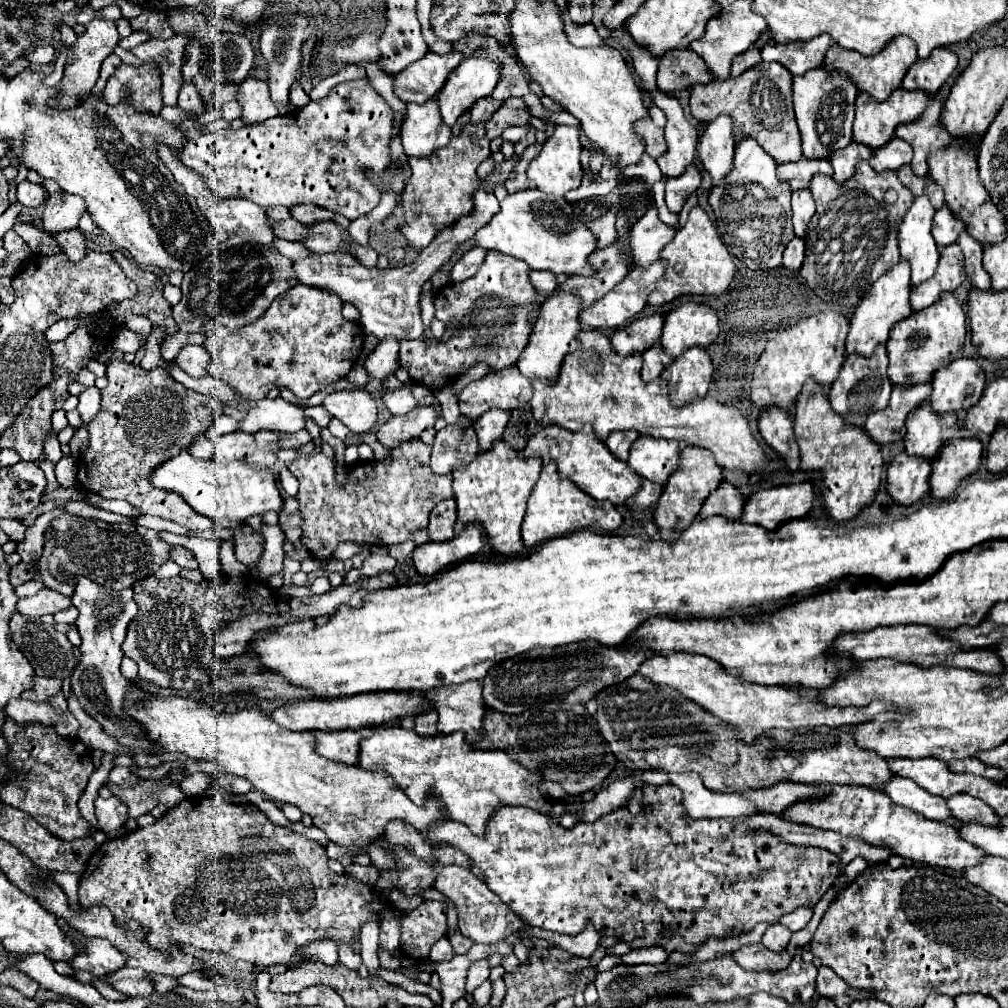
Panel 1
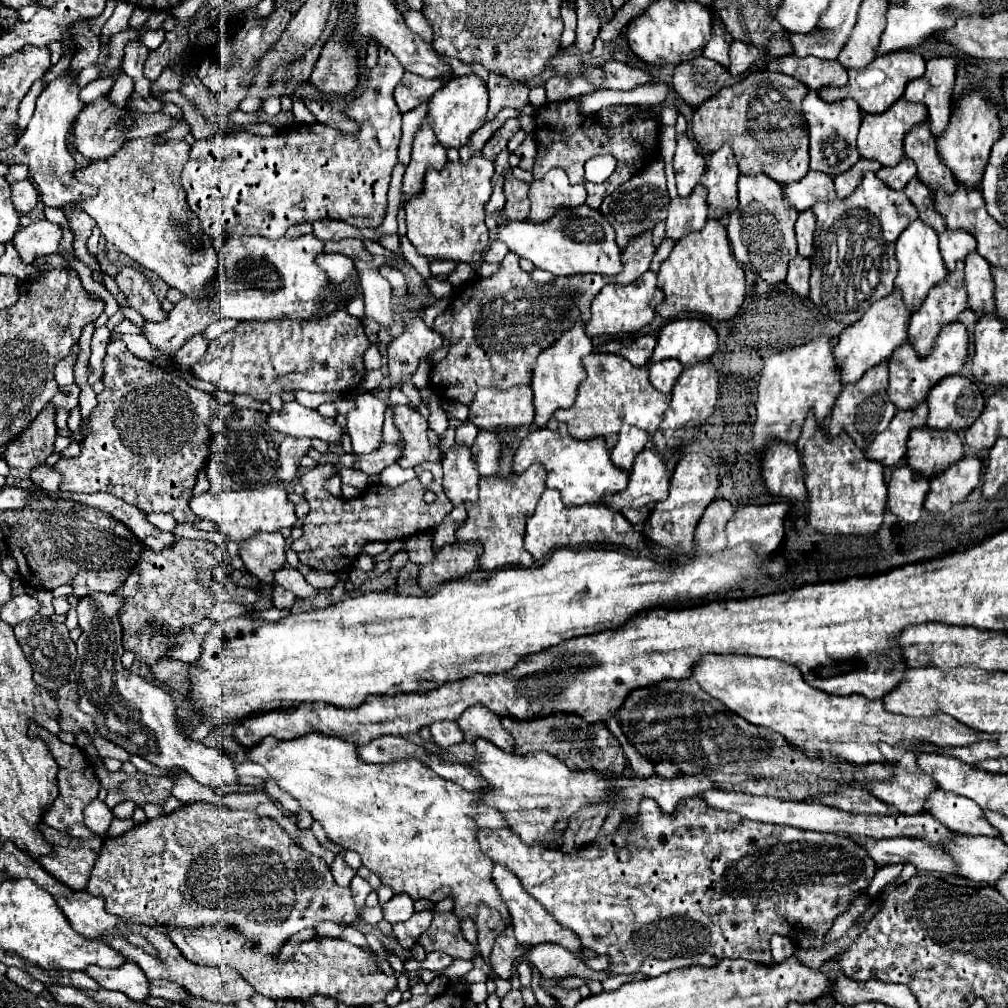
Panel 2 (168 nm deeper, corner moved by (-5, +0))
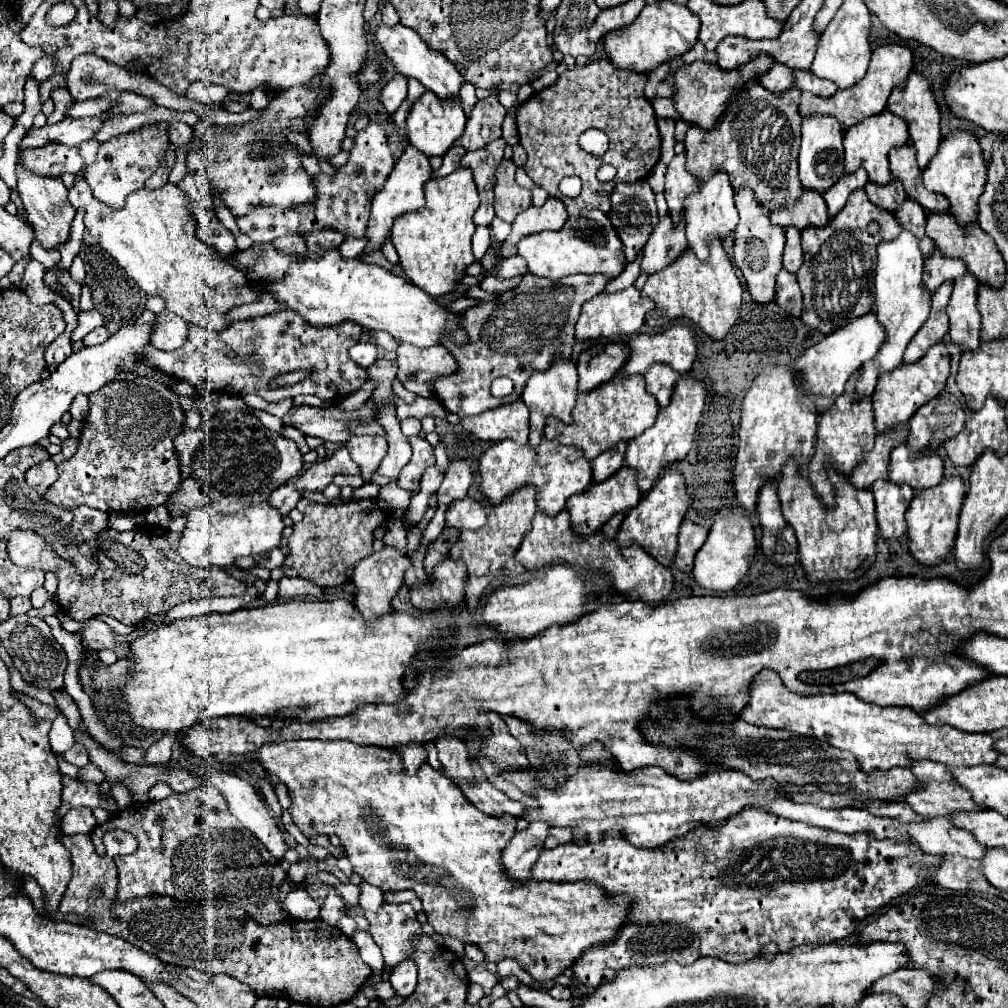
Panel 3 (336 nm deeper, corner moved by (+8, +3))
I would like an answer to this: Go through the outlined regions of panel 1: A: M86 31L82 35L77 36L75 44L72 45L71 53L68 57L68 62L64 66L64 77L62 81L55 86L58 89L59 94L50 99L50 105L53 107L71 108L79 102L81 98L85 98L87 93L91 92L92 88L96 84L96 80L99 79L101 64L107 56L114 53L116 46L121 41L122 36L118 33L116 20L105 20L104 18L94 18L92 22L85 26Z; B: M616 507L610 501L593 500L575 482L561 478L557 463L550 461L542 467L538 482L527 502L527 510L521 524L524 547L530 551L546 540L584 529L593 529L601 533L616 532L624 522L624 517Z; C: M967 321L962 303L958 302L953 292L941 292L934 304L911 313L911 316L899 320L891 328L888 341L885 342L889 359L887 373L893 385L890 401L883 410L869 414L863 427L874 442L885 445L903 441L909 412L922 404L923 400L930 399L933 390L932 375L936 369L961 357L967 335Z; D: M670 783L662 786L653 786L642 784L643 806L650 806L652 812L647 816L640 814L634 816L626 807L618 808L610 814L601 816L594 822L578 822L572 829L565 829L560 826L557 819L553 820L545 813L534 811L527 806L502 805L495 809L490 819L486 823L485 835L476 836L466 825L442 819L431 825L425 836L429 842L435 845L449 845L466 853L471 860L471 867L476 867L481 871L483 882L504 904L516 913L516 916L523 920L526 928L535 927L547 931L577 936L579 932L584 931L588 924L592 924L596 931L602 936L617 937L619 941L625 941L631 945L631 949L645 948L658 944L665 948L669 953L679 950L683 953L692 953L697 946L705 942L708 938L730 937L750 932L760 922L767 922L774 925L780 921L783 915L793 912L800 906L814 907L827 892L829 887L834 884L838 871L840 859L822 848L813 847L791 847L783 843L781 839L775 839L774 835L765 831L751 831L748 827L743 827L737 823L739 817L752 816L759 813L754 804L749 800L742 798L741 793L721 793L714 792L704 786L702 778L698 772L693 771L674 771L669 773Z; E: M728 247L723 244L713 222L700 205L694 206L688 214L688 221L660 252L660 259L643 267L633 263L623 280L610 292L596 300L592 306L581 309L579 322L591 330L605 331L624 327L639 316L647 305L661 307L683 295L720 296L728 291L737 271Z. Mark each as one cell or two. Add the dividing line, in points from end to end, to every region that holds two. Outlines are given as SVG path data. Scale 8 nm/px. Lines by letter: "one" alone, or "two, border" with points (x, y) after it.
A: one
B: one
C: two, border (930, 382), (911, 383), (893, 385)
D: two, border (669, 783), (680, 792), (680, 804), (691, 817), (725, 817), (735, 820)
E: two, border (660, 258), (666, 261), (667, 270), (654, 283), (654, 289), (646, 298), (647, 304)

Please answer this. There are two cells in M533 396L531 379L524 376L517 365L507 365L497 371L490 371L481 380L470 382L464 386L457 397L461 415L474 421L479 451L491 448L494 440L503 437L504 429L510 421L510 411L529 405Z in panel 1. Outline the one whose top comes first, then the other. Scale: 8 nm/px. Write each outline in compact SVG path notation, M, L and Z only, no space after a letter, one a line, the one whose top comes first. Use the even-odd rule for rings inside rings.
M507 365L497 371L490 371L481 380L470 382L464 386L462 392L457 397L461 415L475 421L484 415L484 412L492 408L501 408L504 411L512 411L515 408L522 408L529 405L533 396L531 379L524 376L517 365Z
M501 408L487 410L481 418L474 421L479 451L490 449L494 440L503 437L508 421L510 421L510 411Z

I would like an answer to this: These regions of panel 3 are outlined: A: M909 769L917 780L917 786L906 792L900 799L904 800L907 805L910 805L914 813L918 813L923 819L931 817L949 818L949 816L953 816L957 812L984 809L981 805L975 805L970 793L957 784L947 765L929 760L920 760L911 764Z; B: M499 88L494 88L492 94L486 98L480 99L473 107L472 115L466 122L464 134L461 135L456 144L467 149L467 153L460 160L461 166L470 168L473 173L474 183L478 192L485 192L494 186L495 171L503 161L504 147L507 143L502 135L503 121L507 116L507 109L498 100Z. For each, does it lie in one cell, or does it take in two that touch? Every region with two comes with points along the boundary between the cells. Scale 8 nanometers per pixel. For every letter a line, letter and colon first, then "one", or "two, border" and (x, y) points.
A: one
B: two, border (501, 136), (494, 138), (481, 149), (467, 151)

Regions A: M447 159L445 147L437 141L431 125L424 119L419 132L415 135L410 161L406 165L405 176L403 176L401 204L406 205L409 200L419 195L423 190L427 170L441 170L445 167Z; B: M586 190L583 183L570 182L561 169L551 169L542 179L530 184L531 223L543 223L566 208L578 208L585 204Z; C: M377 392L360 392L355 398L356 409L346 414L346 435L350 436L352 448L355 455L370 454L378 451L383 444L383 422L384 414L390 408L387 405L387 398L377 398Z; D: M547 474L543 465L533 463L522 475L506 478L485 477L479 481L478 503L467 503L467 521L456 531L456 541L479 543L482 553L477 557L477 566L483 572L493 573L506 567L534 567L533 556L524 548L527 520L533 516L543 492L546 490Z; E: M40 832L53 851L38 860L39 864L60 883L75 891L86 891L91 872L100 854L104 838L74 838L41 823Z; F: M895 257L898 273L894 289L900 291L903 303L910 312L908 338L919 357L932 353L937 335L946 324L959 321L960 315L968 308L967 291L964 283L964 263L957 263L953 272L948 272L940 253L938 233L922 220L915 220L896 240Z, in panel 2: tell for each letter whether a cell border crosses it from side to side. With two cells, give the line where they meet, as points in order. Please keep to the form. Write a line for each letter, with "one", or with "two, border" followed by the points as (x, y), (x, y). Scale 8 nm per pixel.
A: one
B: one
C: one
D: one
E: one
F: two, border (948, 272), (944, 280), (937, 283), (928, 292), (922, 304), (910, 315)

